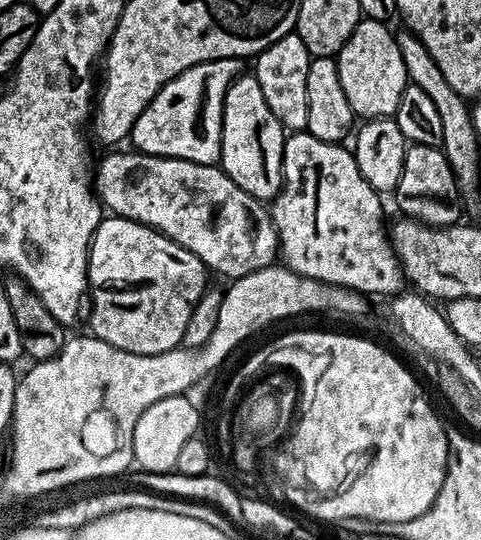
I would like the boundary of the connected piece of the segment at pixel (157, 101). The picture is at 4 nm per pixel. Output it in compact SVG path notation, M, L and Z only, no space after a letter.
M217 59L200 65L192 65L192 69L184 69L136 117L136 125L130 130L129 142L133 150L141 151L143 155L159 155L165 159L183 159L184 161L196 161L200 165L215 165L222 158L222 106L224 97L232 85L232 81L240 74L238 59Z

